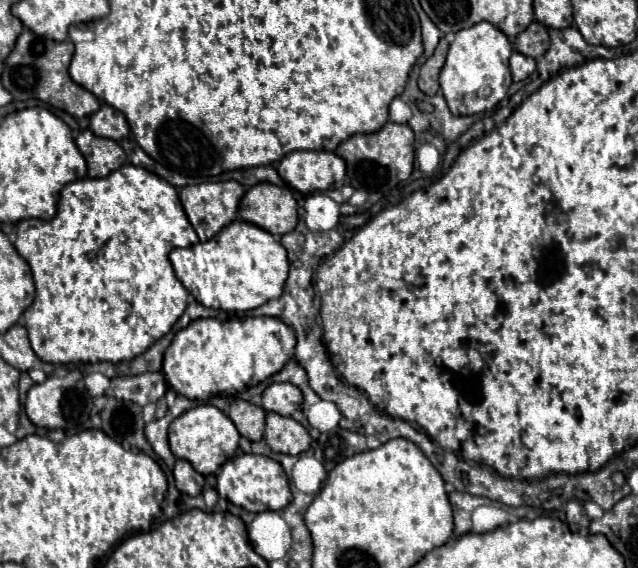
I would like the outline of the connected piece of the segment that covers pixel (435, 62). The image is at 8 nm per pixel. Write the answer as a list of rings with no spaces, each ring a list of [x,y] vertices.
[[[442,38],[440,44],[438,44],[438,48],[434,50],[434,54],[422,64],[420,78],[418,78],[418,86],[420,86],[420,90],[426,96],[434,96],[438,92],[438,88],[440,88],[438,76],[440,76],[440,70],[444,66],[446,54],[448,54],[448,42]]]

